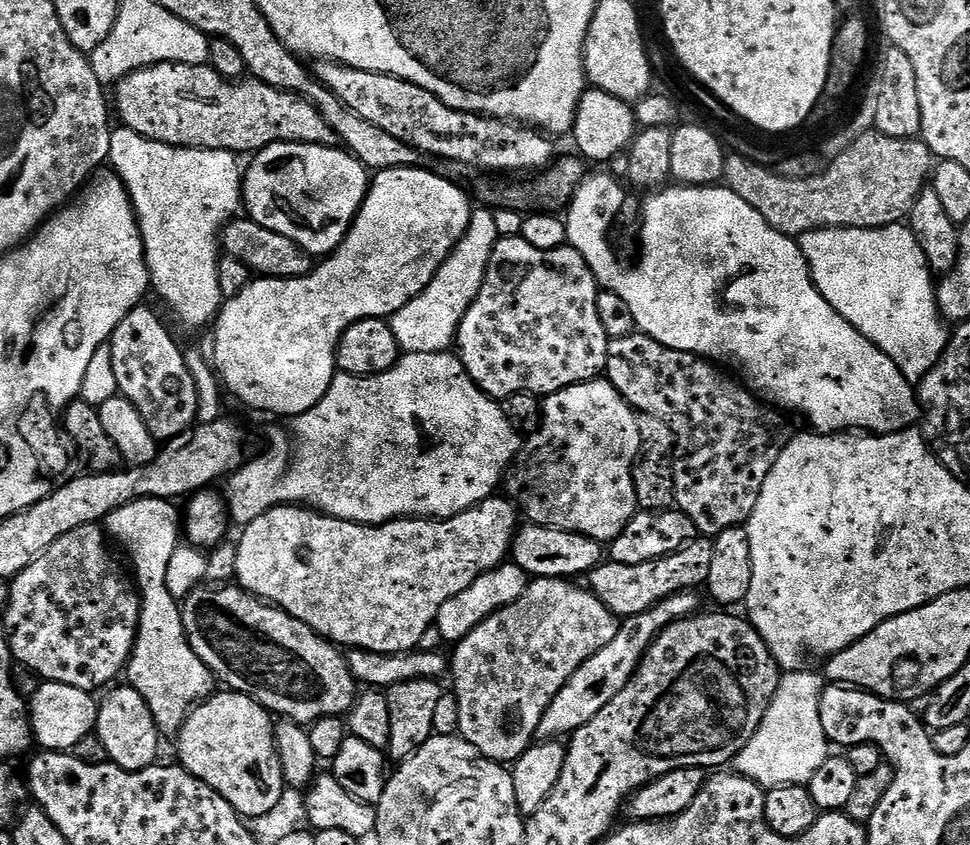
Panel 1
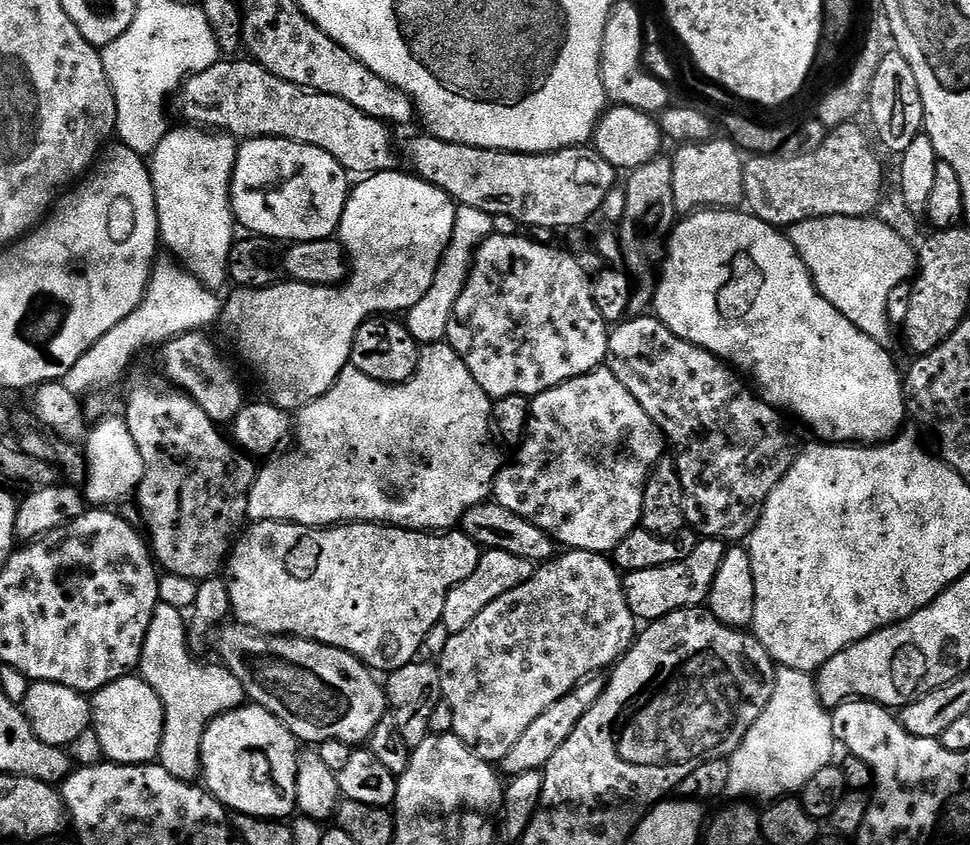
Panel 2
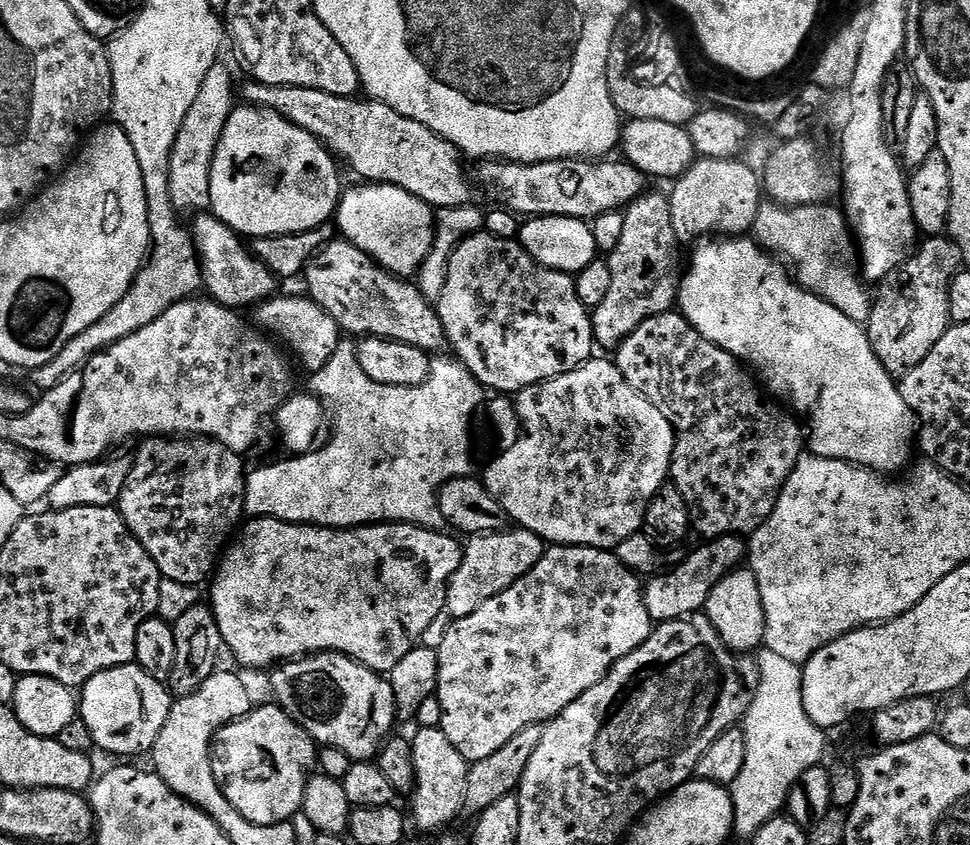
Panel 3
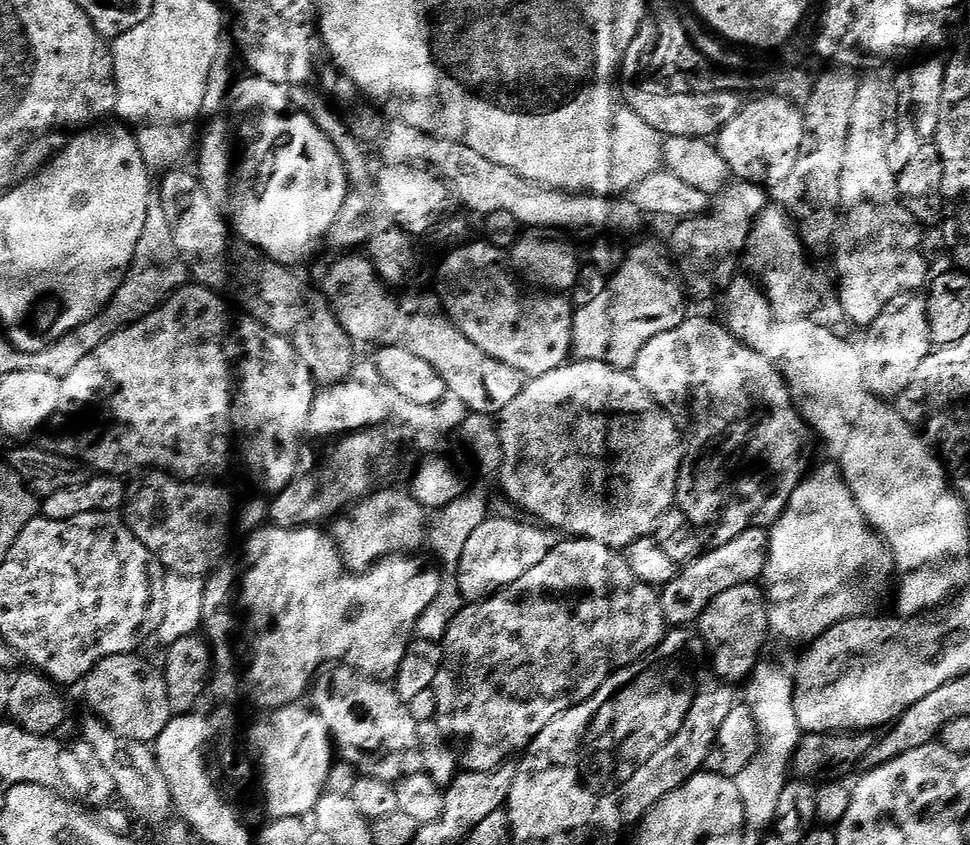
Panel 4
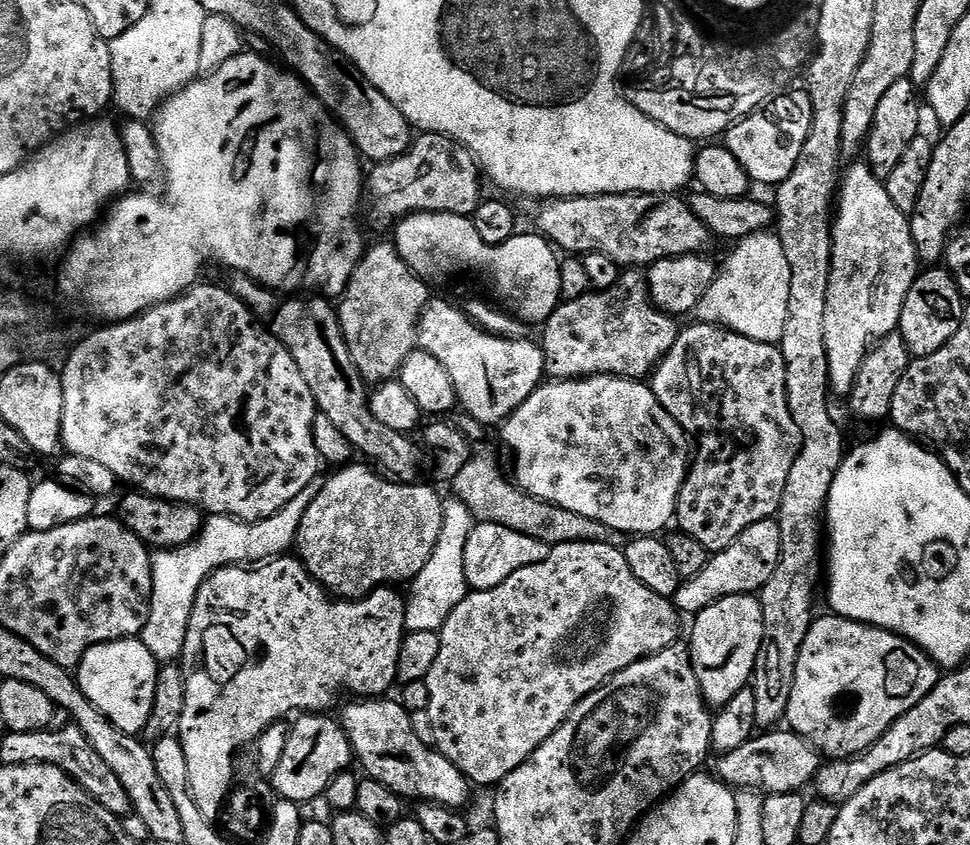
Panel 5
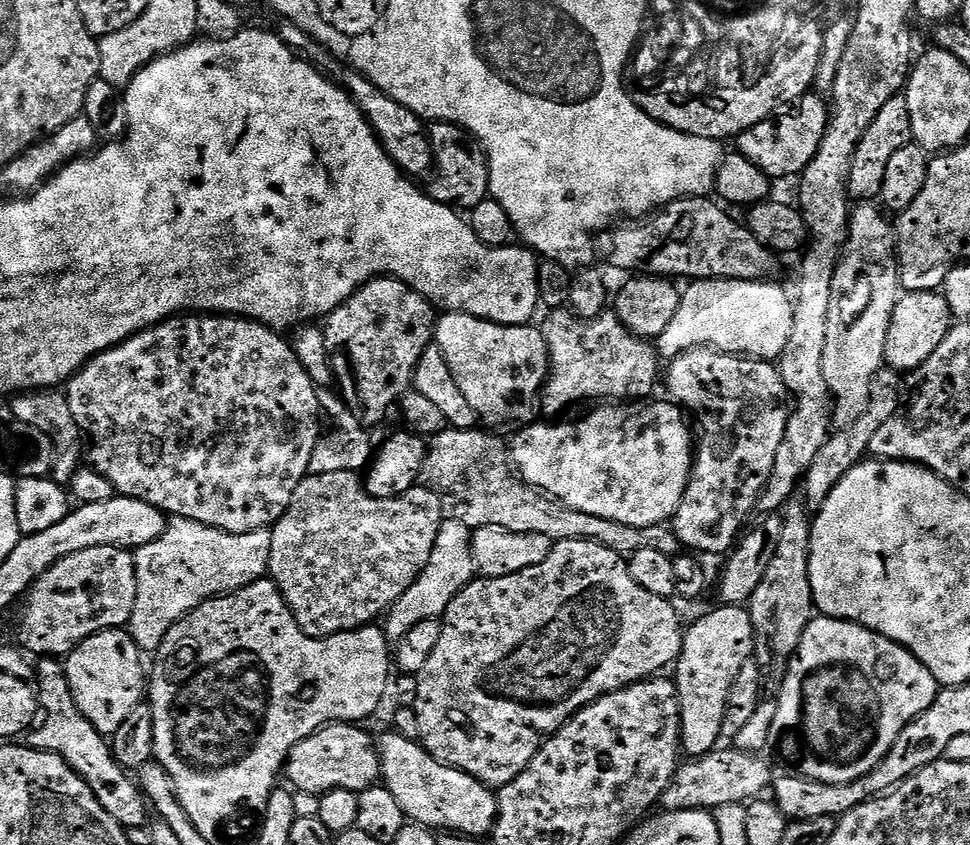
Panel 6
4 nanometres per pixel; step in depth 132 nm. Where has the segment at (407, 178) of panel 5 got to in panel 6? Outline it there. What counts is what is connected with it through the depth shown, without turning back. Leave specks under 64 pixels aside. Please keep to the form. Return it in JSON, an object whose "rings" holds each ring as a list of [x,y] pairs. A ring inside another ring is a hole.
{"rings":[[[443,122],[433,123],[426,135],[432,141],[434,177],[436,176],[436,181],[427,185],[428,195],[433,196],[439,204],[446,204],[457,210],[471,210],[478,206],[478,202],[489,199],[488,158],[472,135],[465,128]]]}

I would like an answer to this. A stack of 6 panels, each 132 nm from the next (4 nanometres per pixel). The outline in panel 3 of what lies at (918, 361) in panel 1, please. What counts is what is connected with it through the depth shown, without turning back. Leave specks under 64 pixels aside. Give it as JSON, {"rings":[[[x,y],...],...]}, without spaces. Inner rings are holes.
{"rings":[[[775,202],[761,203],[754,229],[754,239],[761,248],[783,258],[791,265],[800,287],[807,288],[809,292],[830,302],[838,310],[842,310],[846,318],[863,325],[872,312],[874,300],[871,295],[868,297],[869,285],[858,275],[858,248],[854,243],[854,233],[848,227],[848,217],[839,207],[832,207],[836,206],[827,203],[814,204],[810,208],[785,208],[784,205]]]}

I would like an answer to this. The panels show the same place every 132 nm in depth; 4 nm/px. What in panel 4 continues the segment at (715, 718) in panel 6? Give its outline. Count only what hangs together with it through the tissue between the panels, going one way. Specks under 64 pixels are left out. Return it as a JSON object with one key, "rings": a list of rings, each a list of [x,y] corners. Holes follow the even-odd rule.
{"rings":[[[759,583],[743,584],[718,594],[700,616],[698,631],[716,675],[725,682],[747,681],[756,665],[761,663],[760,651],[764,643],[770,640],[768,601],[763,587]]]}

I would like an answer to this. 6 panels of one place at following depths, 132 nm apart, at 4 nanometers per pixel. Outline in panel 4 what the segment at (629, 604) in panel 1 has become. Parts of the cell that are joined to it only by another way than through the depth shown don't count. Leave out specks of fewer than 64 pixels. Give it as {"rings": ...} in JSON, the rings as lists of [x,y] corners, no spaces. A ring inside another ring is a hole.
{"rings":[[[763,528],[742,530],[738,538],[730,538],[730,542],[722,546],[701,551],[698,559],[683,565],[673,580],[666,587],[659,589],[665,625],[695,625],[706,606],[710,606],[710,602],[714,602],[718,594],[723,594],[733,586],[757,583],[764,573],[767,557],[768,532]]]}

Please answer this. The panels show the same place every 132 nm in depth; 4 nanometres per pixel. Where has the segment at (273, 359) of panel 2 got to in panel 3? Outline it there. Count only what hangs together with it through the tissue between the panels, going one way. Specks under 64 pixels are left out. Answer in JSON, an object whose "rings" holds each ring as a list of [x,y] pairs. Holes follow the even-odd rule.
{"rings":[[[364,182],[361,188],[343,193],[334,213],[334,224],[339,235],[358,250],[380,264],[387,272],[401,278],[412,278],[419,273],[424,259],[430,254],[438,235],[437,213],[422,198],[414,198],[406,190],[389,184]],[[277,294],[272,299],[263,301],[255,312],[255,323],[265,333],[279,338],[285,345],[288,343],[292,347],[291,355],[293,357],[296,355],[308,367],[309,373],[322,370],[322,366],[326,366],[326,362],[330,362],[330,354],[334,354],[334,350],[340,345],[342,339],[340,327],[334,322],[334,318],[330,318],[330,314],[326,314],[326,310],[322,310],[307,295],[283,296],[283,294]]]}

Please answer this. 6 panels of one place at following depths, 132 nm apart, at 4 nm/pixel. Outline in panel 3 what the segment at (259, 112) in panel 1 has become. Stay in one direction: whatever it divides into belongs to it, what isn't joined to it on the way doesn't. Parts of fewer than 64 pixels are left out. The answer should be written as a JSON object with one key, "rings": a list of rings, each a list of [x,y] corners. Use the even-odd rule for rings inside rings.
{"rings":[[[248,82],[242,92],[245,105],[269,108],[320,141],[337,161],[349,164],[364,182],[398,186],[422,198],[433,210],[464,208],[472,200],[473,181],[464,169],[465,157],[446,138],[422,122],[398,114],[381,100],[335,96],[298,86],[270,86]]]}

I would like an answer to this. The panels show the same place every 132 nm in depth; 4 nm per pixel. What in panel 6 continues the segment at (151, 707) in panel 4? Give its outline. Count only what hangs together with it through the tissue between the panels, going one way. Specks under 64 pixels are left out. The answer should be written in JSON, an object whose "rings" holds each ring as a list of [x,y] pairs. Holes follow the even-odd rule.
{"rings":[[[111,628],[105,632],[94,634],[86,638],[66,657],[65,672],[72,687],[72,697],[78,702],[78,706],[96,729],[105,734],[115,734],[122,722],[130,718],[130,714],[136,708],[141,707],[143,698],[146,696],[146,664],[142,650],[134,642],[134,638],[124,628]]]}

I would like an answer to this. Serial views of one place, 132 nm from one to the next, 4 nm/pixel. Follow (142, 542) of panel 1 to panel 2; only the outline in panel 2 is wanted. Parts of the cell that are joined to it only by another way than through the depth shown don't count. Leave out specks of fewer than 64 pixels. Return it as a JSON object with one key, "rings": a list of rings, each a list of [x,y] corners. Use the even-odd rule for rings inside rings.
{"rings":[[[157,604],[142,646],[139,675],[158,694],[164,707],[164,733],[158,763],[180,780],[195,781],[201,775],[200,747],[208,723],[216,716],[239,708],[246,697],[242,682],[219,662],[199,664],[188,649],[186,616],[169,604]]]}

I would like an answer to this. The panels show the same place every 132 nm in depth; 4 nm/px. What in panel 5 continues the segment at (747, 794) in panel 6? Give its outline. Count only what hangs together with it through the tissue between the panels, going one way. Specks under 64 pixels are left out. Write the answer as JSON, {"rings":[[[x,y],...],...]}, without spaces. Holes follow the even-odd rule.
{"rings":[[[768,730],[753,735],[738,750],[725,752],[714,769],[715,775],[733,790],[751,790],[757,794],[800,792],[811,785],[820,769],[822,757],[808,741],[791,730]]]}

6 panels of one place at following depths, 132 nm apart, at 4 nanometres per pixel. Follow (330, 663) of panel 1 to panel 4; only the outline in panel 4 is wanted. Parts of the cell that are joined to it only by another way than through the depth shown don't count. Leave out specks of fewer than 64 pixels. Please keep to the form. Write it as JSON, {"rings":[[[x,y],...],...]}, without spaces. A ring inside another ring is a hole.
{"rings":[[[336,666],[331,671],[321,671],[313,679],[310,685],[310,700],[311,696],[312,711],[318,713],[322,722],[327,726],[328,735],[331,736],[339,755],[351,762],[360,776],[395,782],[403,776],[409,776],[423,769],[424,763],[416,743],[417,722],[410,716],[406,701],[396,693],[391,683],[373,680],[372,677],[356,672],[353,668]]]}

